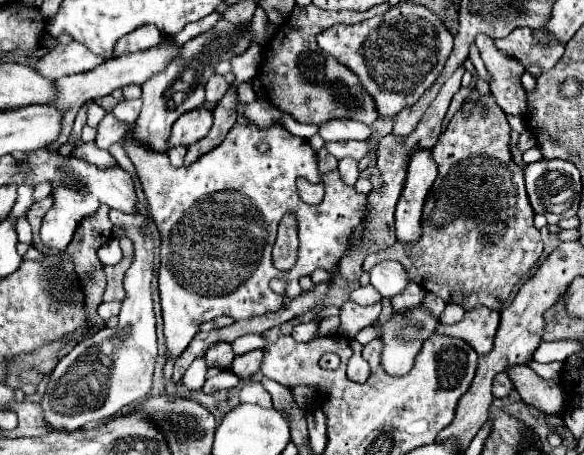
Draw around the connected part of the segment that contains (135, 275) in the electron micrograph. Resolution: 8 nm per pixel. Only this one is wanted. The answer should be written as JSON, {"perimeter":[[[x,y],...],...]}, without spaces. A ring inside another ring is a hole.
{"perimeter":[[[110,210],[110,220],[114,226],[124,228],[124,234],[134,244],[134,260],[124,276],[126,298],[120,310],[120,324],[116,328],[106,328],[80,340],[70,354],[66,354],[54,368],[42,408],[44,418],[50,426],[64,432],[74,432],[102,418],[118,414],[124,406],[138,402],[148,396],[152,386],[154,358],[156,358],[156,328],[152,310],[152,264],[154,264],[154,242],[146,226],[146,216],[142,212],[126,214],[120,210]]]}

